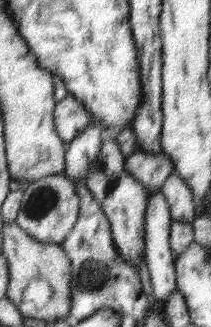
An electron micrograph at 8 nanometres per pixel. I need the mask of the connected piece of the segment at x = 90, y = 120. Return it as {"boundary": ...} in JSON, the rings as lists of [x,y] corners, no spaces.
{"boundary":[[[67,94],[65,99],[58,101],[54,109],[54,125],[57,136],[68,147],[77,134],[81,134],[89,124],[101,125],[99,119],[93,116],[75,96]]]}

